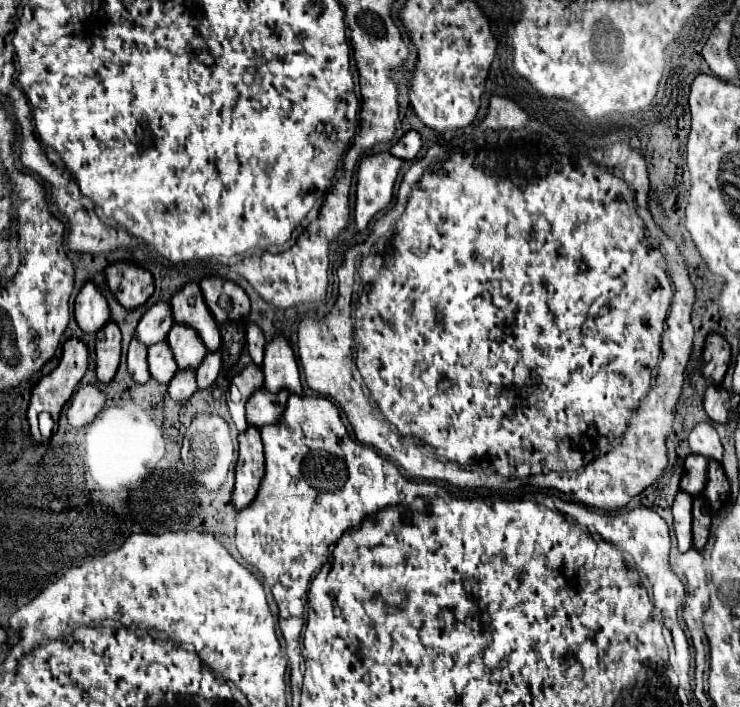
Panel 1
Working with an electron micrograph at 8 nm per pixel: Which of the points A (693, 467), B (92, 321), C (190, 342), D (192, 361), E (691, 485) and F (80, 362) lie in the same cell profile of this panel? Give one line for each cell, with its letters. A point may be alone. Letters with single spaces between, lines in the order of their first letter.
A E
B
C D
F

